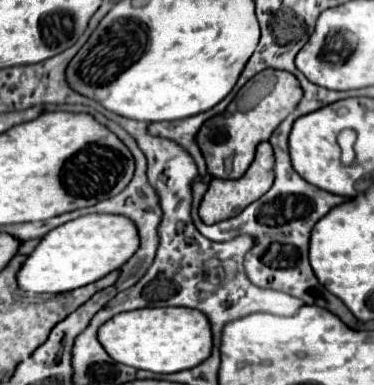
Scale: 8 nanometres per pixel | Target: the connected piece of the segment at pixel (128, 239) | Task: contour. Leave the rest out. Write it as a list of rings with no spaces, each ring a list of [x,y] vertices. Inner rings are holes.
[[[91,213],[49,231],[23,263],[17,275],[17,283],[25,293],[73,291],[123,267],[137,249],[139,233],[131,219],[125,215]]]

